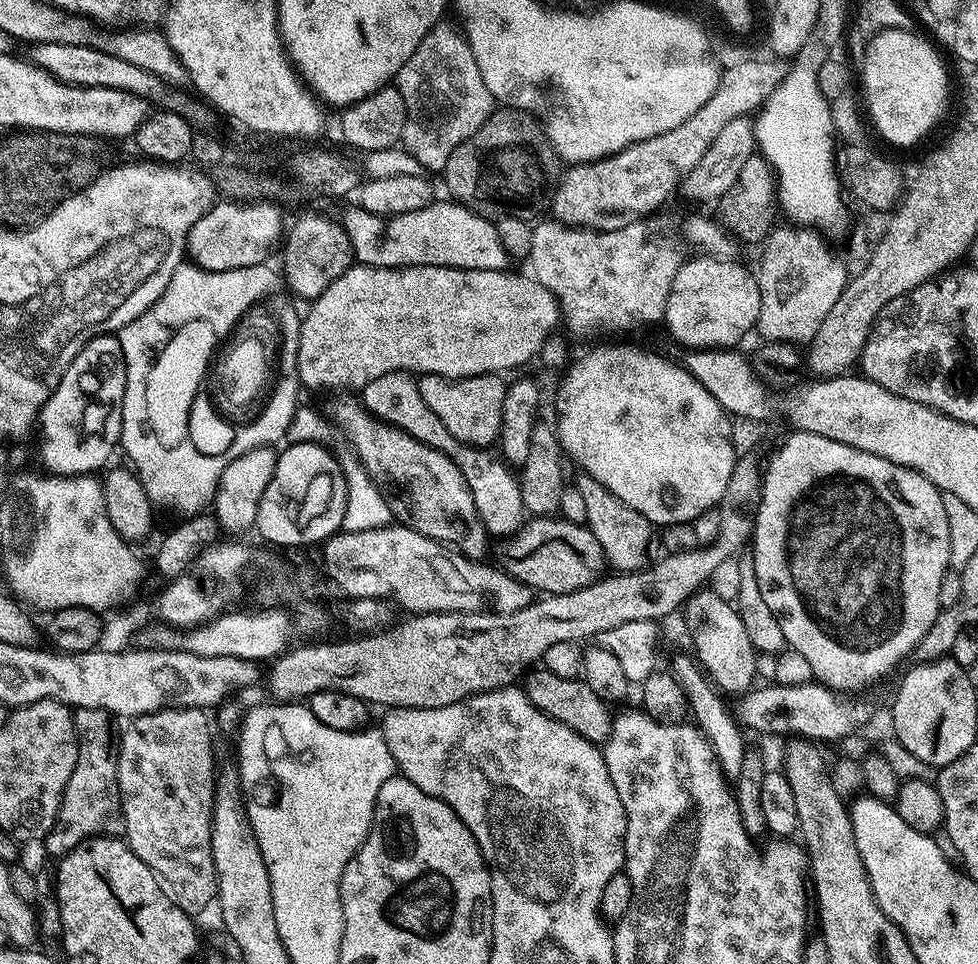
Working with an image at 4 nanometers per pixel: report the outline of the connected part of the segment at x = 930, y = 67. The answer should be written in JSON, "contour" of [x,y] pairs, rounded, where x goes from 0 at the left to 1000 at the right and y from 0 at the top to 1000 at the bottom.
{"contour":[[[927,28],[901,29],[889,43],[881,65],[883,100],[896,133],[912,149],[928,154],[957,129],[969,104],[969,75],[949,41]]]}

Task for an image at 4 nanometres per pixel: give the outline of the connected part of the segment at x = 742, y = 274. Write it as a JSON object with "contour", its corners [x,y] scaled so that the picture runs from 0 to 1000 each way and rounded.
{"contour":[[[713,266],[711,268],[700,269],[694,275],[687,289],[685,297],[685,305],[681,313],[681,322],[679,323],[679,330],[677,333],[678,339],[683,339],[683,344],[695,357],[700,357],[700,362],[703,363],[748,363],[754,360],[753,356],[760,351],[766,343],[767,345],[772,341],[773,331],[775,330],[775,317],[777,316],[777,306],[775,305],[775,293],[772,285],[768,281],[764,282],[757,274],[752,274],[752,269],[736,269],[732,266]]]}

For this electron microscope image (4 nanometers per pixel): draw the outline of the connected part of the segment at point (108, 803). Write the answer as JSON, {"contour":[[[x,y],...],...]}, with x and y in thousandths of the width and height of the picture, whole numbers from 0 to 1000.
{"contour":[[[103,734],[77,735],[78,765],[80,766],[80,790],[76,790],[76,803],[72,803],[72,811],[67,811],[67,820],[63,824],[61,844],[49,866],[43,872],[43,879],[56,890],[64,890],[69,884],[76,882],[86,871],[96,867],[127,867],[127,838],[123,835],[123,816],[121,815],[121,755],[117,750],[115,740]]]}

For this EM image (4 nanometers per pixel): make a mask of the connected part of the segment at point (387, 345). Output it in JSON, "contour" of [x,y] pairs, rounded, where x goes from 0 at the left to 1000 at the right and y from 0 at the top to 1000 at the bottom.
{"contour":[[[365,273],[355,278],[352,283],[328,307],[318,312],[316,322],[307,332],[307,354],[303,368],[303,388],[308,399],[315,402],[364,402],[370,405],[382,392],[391,392],[391,388],[400,386],[416,386],[418,388],[441,388],[454,390],[457,394],[474,394],[478,390],[497,390],[515,388],[518,382],[536,378],[544,368],[555,362],[557,353],[561,352],[569,332],[574,331],[573,320],[569,310],[543,285],[531,286],[525,280],[472,280],[471,278],[453,278],[452,276],[419,276],[418,278],[378,278],[375,274]]]}

